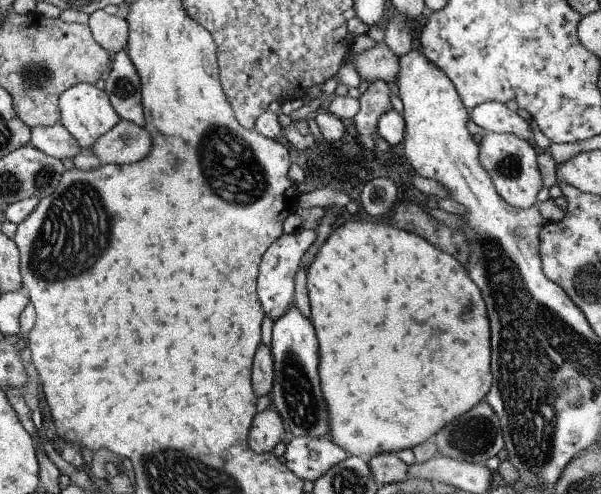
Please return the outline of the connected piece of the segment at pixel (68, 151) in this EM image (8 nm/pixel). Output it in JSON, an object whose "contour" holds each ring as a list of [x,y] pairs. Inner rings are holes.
{"contour":[[[58,123],[53,126],[37,126],[30,129],[30,145],[56,160],[73,159],[81,148],[75,138]]]}

